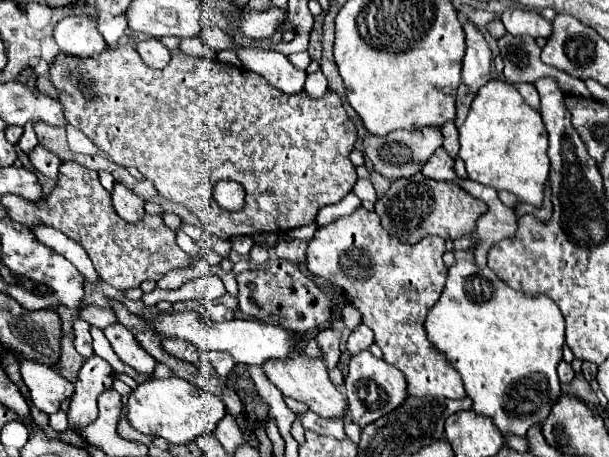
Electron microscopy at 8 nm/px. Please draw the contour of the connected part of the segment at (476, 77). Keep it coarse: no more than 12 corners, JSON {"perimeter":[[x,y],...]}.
{"perimeter":[[464,20],[462,82],[476,94],[490,80],[492,52],[472,20]]}

